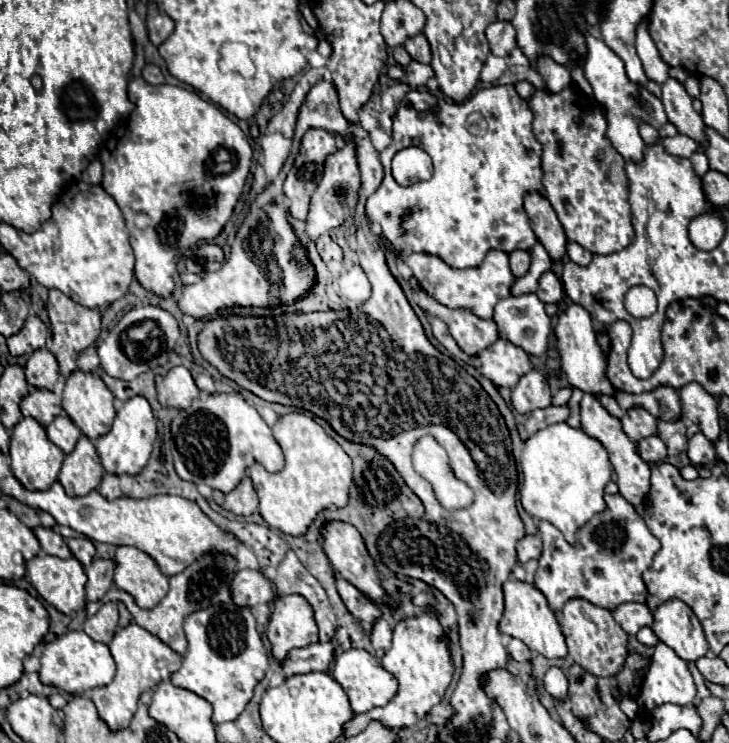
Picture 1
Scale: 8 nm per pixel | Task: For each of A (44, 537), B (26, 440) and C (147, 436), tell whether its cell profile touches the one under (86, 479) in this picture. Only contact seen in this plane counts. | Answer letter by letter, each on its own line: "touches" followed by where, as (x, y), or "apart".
A: apart
B: touches (61, 467)
C: touches (99, 457)

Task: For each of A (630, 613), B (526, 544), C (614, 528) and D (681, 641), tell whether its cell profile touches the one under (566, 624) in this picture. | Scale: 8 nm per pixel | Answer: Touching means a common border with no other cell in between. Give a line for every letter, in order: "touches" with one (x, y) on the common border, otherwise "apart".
A: touches (619, 624)
B: apart
C: touches (588, 601)
D: apart

